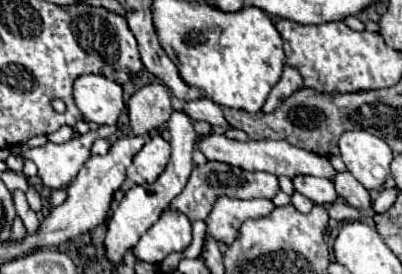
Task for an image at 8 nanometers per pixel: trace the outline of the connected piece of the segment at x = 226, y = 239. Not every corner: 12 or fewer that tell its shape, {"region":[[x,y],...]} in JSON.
{"region":[[218,197],[206,237],[232,245],[246,219],[266,217],[270,199]]}

